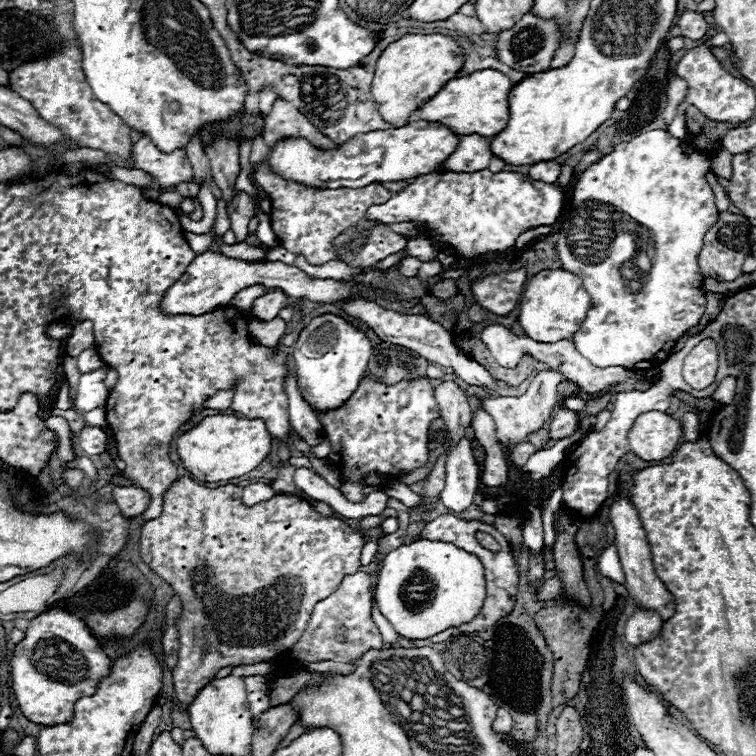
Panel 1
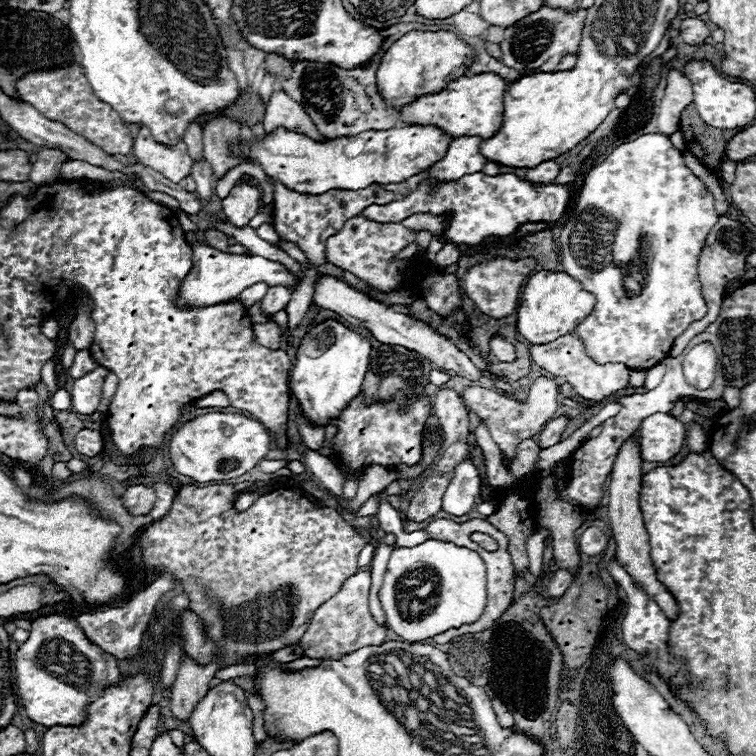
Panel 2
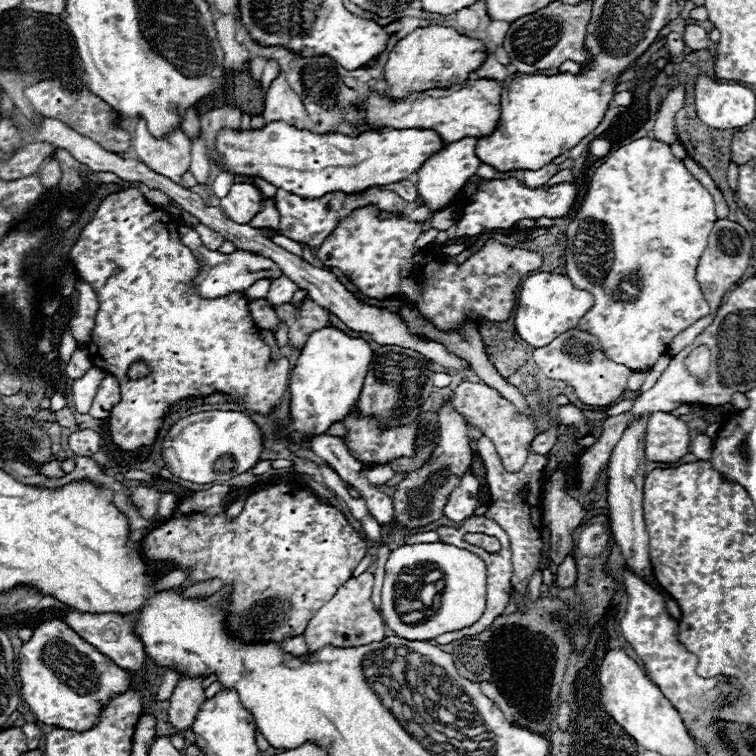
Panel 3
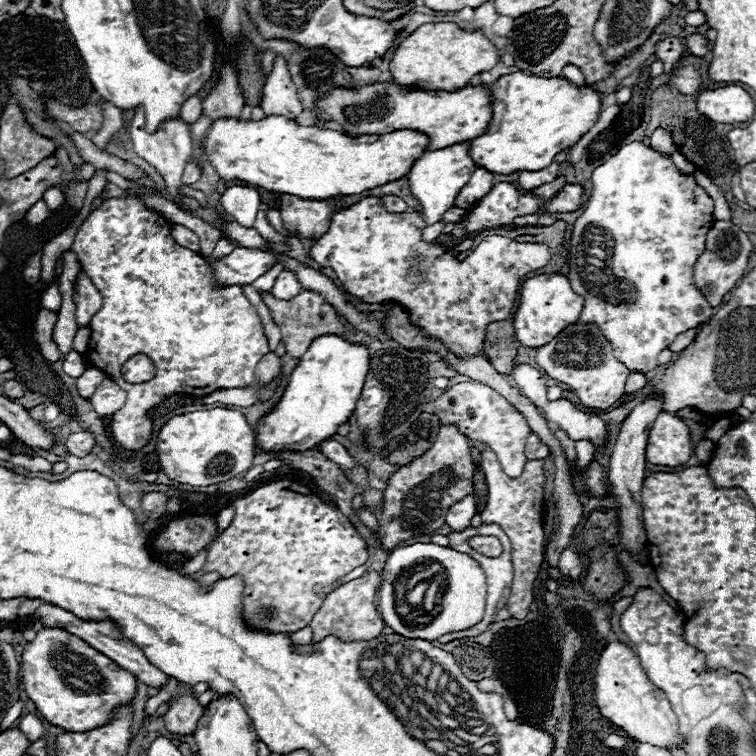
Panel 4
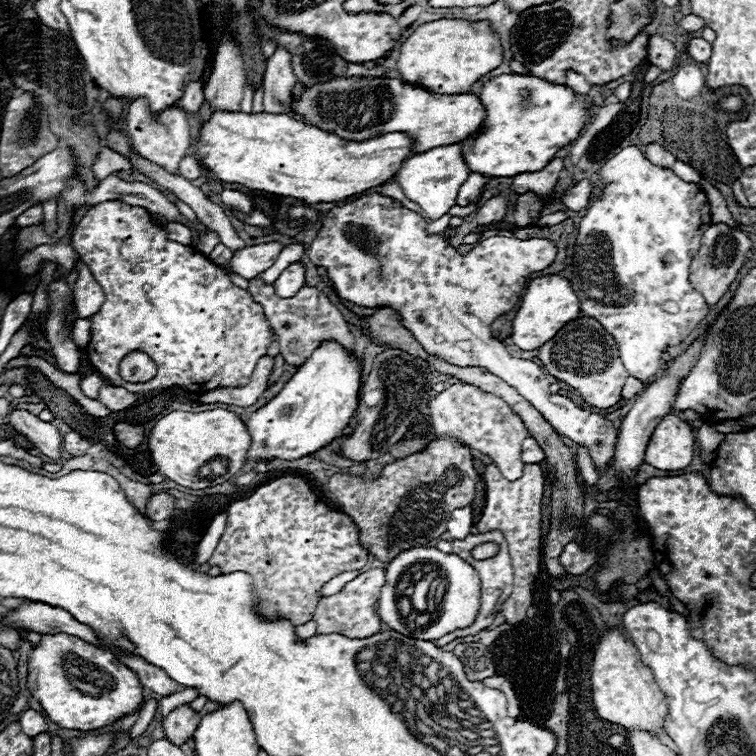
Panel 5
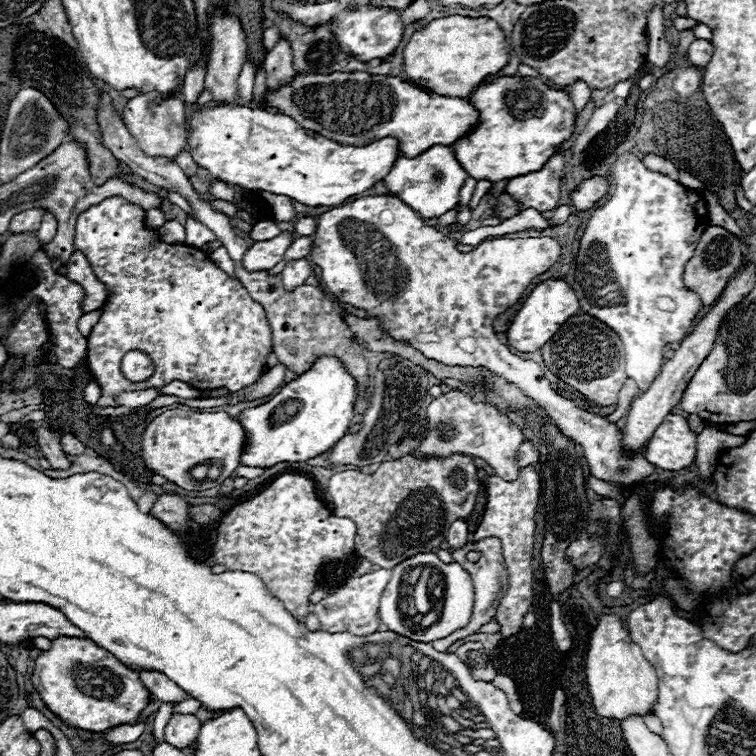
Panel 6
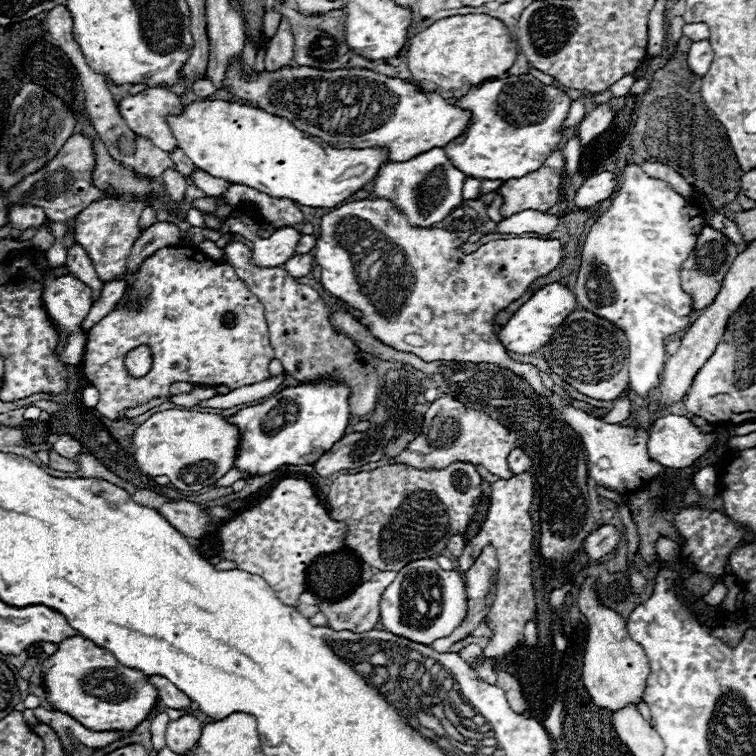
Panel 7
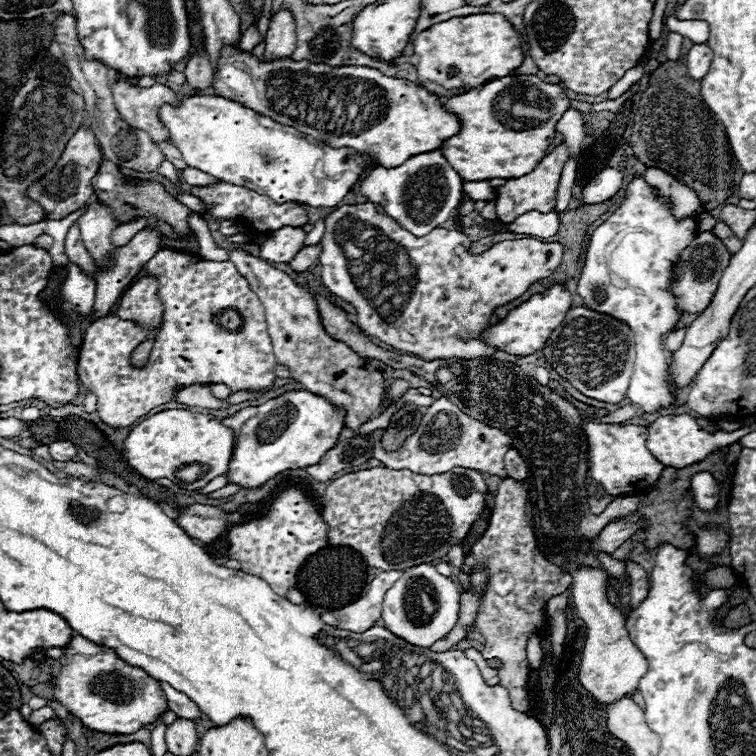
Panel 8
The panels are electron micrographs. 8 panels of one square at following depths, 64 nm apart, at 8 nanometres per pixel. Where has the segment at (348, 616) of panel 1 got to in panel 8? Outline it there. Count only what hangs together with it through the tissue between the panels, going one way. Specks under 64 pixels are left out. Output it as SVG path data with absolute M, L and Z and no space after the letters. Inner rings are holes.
M388 570L380 572L372 582L368 592L364 592L356 602L334 610L332 614L338 620L338 628L352 630L352 632L364 632L370 626L374 626L376 620L380 620L380 606L384 600L384 594L394 586L394 582L402 576L402 570Z

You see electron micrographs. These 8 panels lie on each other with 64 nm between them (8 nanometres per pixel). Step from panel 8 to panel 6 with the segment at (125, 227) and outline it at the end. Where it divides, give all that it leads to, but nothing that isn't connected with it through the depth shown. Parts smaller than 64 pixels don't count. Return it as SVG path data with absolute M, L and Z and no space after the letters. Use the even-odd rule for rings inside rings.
M149 209L145 211L145 224L154 229L161 226L166 221L164 214L159 209Z

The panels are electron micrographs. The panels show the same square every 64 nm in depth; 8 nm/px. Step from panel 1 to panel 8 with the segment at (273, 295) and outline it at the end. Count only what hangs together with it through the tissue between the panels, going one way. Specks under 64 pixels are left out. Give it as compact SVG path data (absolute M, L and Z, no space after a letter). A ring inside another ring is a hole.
M320 244L304 246L304 248L298 252L298 256L290 262L290 266L292 266L296 272L304 272L304 270L308 270L312 264L316 264L320 252L322 252L322 246L320 246Z

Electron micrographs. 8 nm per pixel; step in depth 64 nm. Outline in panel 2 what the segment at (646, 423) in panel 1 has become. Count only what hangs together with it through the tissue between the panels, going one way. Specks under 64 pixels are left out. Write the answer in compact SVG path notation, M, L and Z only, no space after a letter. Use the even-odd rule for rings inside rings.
M656 412L642 420L638 436L644 460L666 462L680 454L686 440L686 428L670 414Z

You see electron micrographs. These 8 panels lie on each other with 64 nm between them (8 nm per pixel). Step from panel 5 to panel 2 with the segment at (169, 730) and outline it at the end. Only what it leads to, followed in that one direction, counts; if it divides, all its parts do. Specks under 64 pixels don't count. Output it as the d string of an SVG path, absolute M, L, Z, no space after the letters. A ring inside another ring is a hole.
M188 656L182 658L176 682L172 686L172 700L170 700L170 710L174 718L186 722L192 716L196 704L206 696L214 672L220 668L222 664L216 662L208 666L198 666Z

